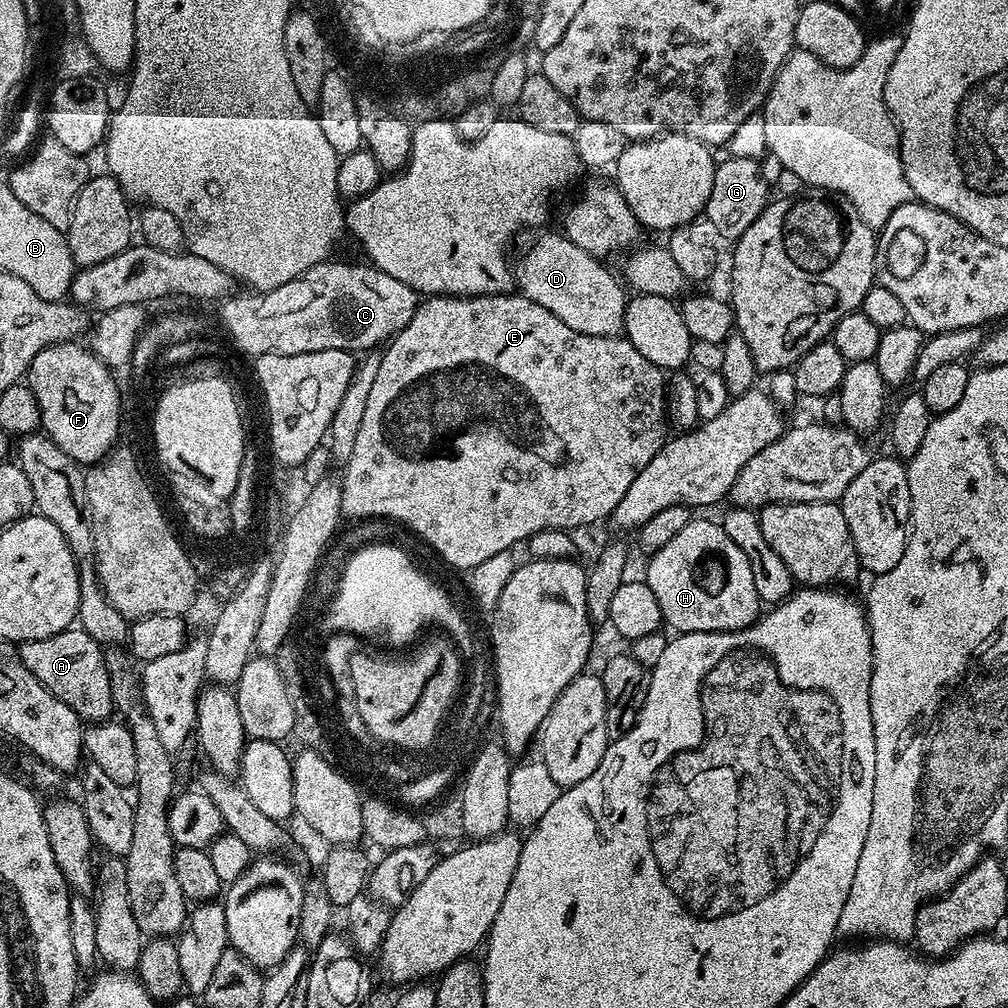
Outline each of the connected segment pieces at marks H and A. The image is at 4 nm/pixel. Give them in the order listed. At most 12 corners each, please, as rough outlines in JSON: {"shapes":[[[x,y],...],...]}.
{"shapes":[[[693,518],[651,553],[663,623],[685,632],[755,624],[746,554]],[[73,626],[18,651],[81,721],[113,715],[101,644]]]}

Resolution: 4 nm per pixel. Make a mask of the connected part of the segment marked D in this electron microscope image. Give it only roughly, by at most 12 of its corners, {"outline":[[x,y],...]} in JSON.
{"outline":[[568,236],[515,261],[526,298],[578,334],[620,336],[625,285]]}

